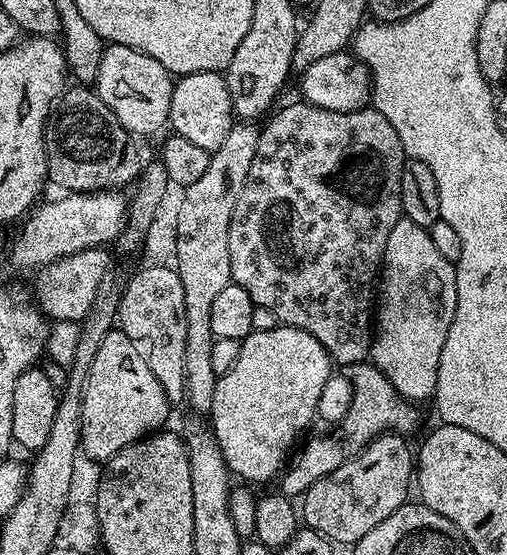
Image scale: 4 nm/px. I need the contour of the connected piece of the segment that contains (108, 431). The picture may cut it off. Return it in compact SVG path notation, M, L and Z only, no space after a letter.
M111 329L104 337L104 341L100 341L100 349L96 349L96 361L92 361L82 389L81 454L87 455L90 459L99 459L99 461L110 459L116 453L120 453L120 449L165 428L170 410L172 410L170 398L164 393L160 381L156 381L152 369L148 369L144 357L140 357L140 353L136 353L136 345L132 345L132 341L128 341L128 337L122 330Z

